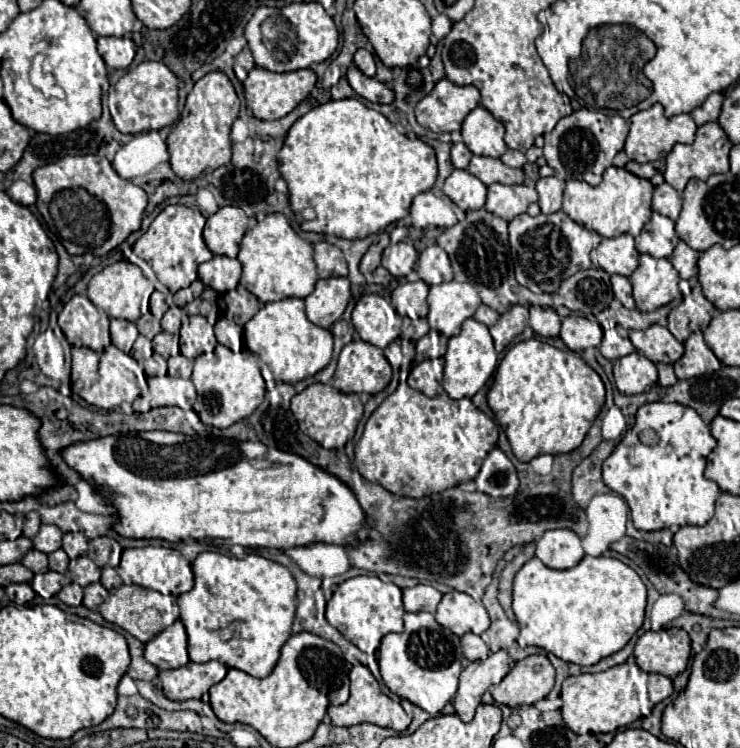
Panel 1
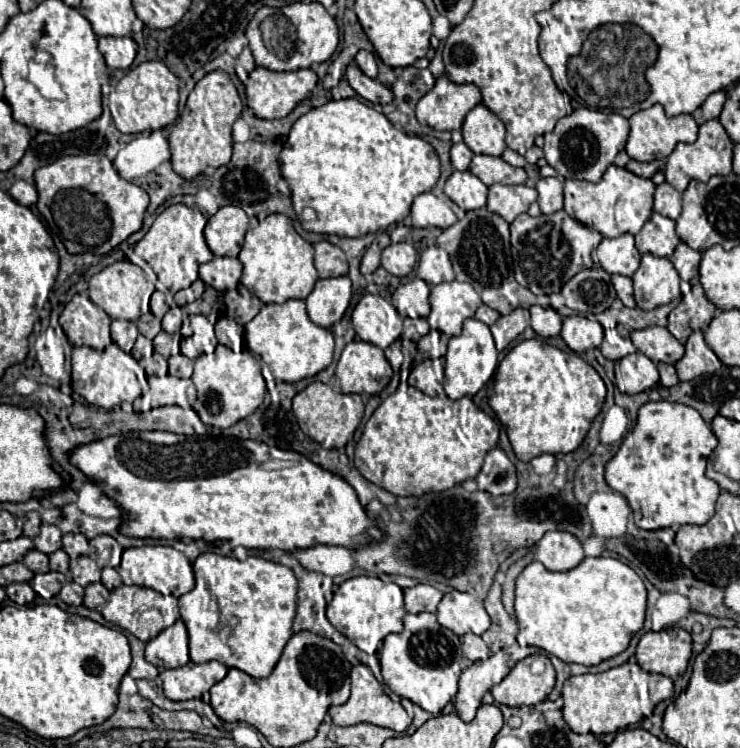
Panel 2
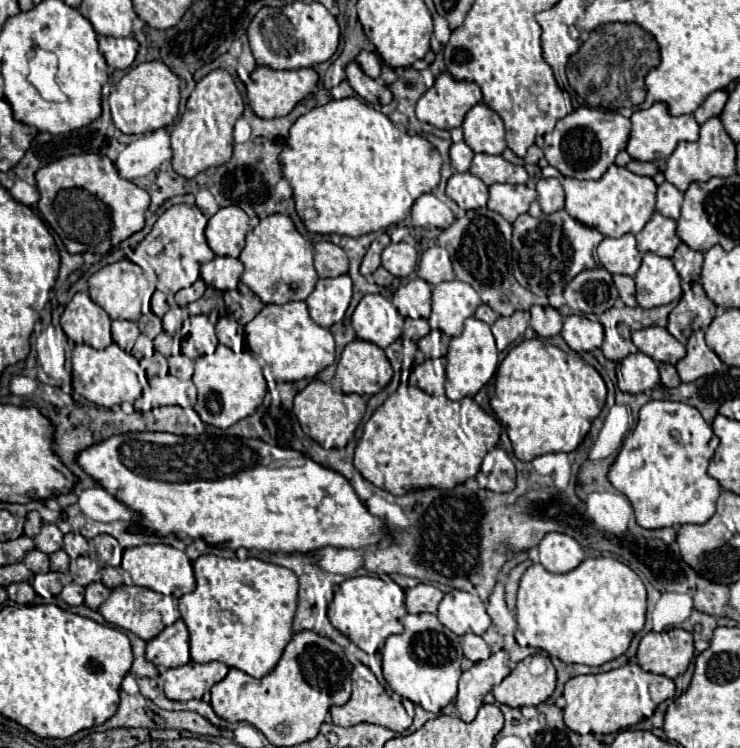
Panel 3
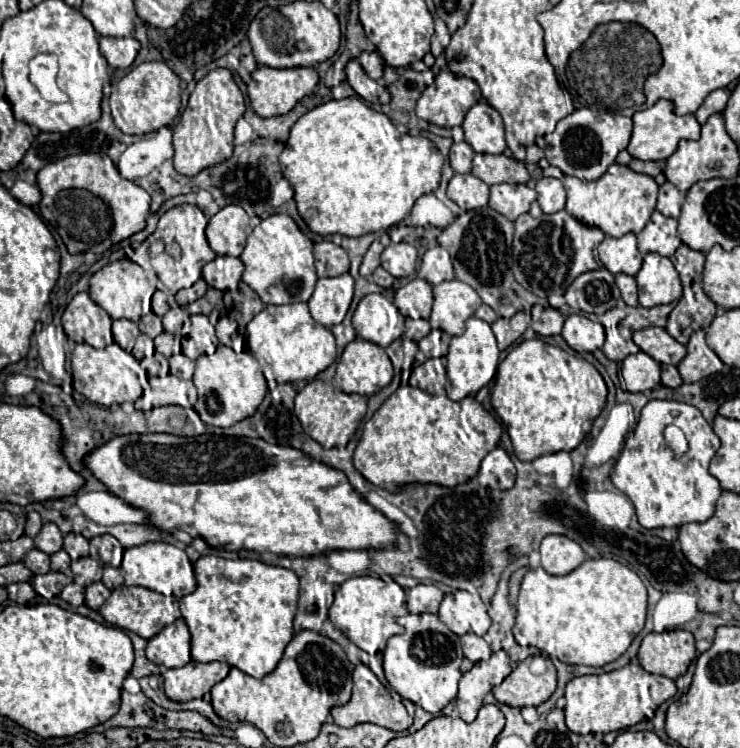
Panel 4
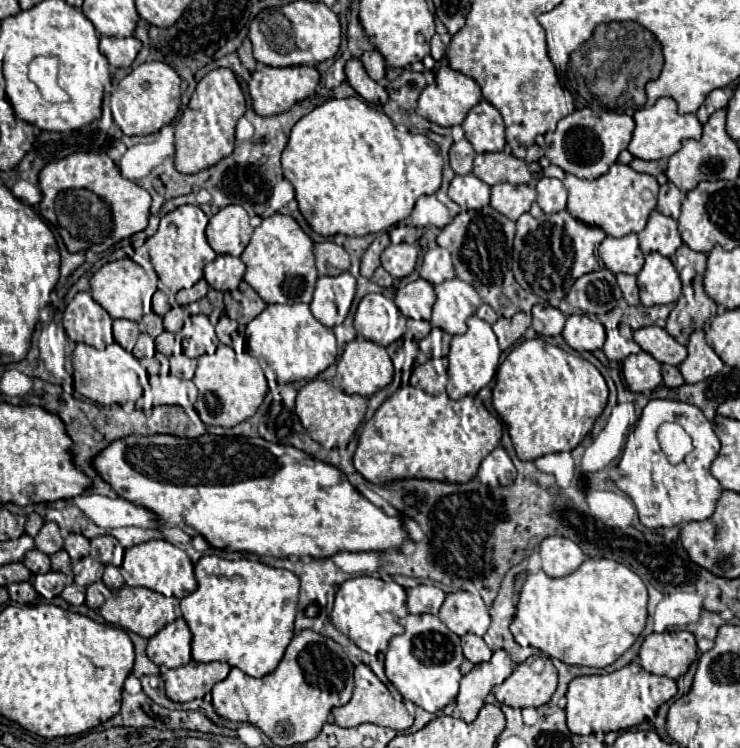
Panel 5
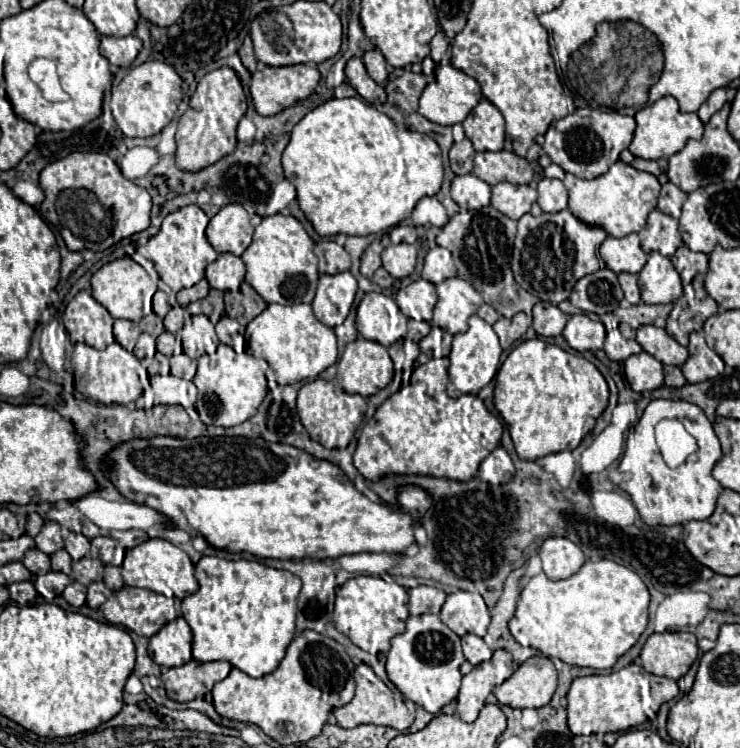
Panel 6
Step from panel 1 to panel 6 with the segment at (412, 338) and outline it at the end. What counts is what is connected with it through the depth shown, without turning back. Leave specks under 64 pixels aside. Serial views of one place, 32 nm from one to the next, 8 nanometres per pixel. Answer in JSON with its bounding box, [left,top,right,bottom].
[407,319,430,343]

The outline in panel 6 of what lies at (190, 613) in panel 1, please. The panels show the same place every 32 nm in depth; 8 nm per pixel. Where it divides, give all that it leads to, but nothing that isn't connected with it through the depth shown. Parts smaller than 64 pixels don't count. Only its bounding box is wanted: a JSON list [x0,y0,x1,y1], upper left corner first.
[182,556,300,678]

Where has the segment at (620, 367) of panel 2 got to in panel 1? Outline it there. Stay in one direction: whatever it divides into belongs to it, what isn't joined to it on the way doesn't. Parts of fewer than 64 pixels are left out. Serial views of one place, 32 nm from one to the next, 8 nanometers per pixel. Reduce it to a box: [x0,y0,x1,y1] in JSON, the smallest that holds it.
[614,352,658,394]

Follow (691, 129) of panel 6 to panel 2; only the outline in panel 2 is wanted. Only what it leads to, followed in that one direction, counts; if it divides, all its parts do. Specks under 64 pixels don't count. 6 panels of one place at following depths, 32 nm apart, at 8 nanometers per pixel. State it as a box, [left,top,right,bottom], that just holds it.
[626,104,698,162]

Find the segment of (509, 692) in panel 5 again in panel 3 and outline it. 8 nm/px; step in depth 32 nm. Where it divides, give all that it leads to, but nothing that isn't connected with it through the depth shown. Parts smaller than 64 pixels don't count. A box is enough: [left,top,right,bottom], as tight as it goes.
[492,656,556,708]

